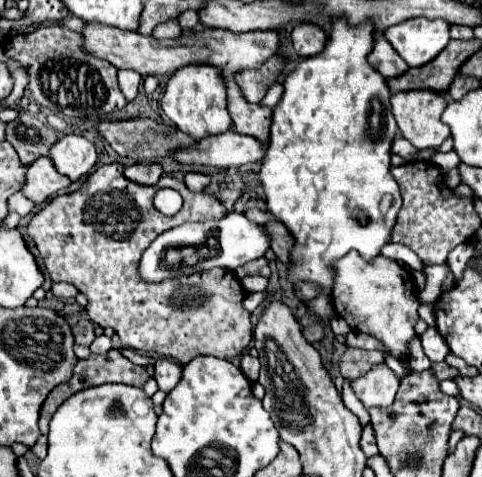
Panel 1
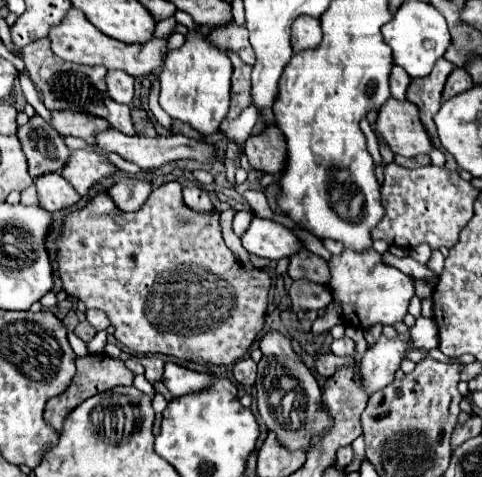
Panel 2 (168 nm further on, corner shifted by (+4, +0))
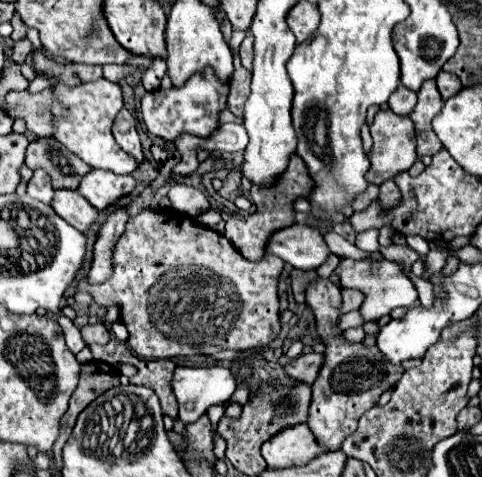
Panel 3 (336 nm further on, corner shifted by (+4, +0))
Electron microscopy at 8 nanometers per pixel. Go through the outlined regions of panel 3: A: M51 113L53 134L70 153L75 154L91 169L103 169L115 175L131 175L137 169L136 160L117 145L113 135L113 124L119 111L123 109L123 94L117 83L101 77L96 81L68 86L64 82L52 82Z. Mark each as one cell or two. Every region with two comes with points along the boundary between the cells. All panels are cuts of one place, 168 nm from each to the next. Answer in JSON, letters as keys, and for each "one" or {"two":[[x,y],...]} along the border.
{"A":"one"}

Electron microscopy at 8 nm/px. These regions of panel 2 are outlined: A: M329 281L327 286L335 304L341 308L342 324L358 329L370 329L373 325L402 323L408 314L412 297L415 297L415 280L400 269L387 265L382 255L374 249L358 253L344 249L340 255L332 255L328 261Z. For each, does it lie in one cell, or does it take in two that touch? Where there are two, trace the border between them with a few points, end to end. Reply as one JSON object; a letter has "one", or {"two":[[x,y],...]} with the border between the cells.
{"A":"one"}

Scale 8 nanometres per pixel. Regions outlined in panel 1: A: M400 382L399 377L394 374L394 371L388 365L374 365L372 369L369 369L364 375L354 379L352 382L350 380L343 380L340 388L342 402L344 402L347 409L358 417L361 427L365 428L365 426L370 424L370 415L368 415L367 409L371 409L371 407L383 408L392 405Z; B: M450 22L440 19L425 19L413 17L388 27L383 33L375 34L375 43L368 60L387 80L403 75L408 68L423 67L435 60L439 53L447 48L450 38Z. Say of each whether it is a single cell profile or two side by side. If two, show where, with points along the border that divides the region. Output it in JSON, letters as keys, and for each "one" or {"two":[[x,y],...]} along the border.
{"A":{"two":[[351,382],[352,392],[366,409]]},"B":{"two":[[382,33],[394,51],[409,67]]}}

